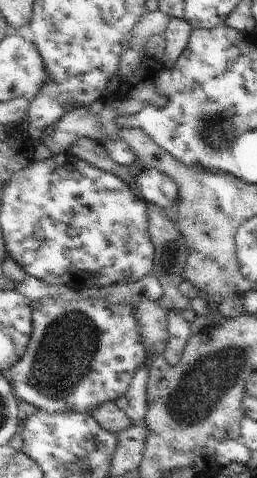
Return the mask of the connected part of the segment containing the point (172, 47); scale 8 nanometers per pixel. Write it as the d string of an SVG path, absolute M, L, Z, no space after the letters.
M170 18L166 30L163 32L165 38L165 51L159 59L165 70L170 70L185 47L194 29L184 19Z

